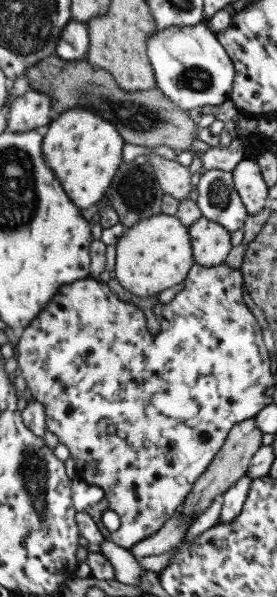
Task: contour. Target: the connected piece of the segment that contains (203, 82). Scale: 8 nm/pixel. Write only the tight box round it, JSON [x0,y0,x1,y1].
[146,22,235,111]

